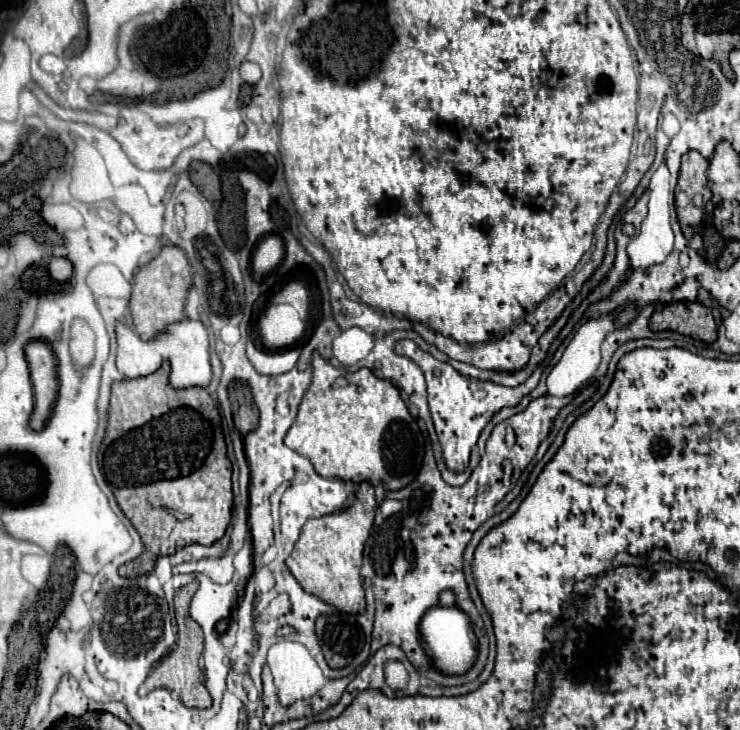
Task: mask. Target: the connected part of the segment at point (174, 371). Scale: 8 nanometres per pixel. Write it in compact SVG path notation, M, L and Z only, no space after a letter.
M181 320L171 324L159 338L143 342L137 332L127 326L117 326L117 368L127 378L141 378L153 374L163 360L171 362L169 382L173 388L201 386L207 388L211 382L211 364L209 364L209 334L201 320Z

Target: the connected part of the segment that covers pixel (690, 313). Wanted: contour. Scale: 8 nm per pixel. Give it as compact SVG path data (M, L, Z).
M673 302L665 308L657 310L651 316L649 328L657 330L673 330L695 340L715 342L717 340L717 324L709 308L699 302Z

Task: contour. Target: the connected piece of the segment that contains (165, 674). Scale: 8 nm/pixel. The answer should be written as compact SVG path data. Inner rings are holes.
M193 580L175 594L175 618L177 618L177 626L179 626L177 644L175 644L175 650L169 654L169 658L161 660L161 664L155 666L151 670L151 674L147 676L147 680L141 684L141 688L139 688L141 696L145 696L147 692L151 692L155 688L167 688L167 690L177 692L181 696L181 702L187 708L209 708L211 706L211 696L203 686L203 672L199 666L199 660L203 654L203 632L197 626L197 622L193 622L189 616L189 602L191 602L193 594L197 592L197 586L199 586L199 582Z

